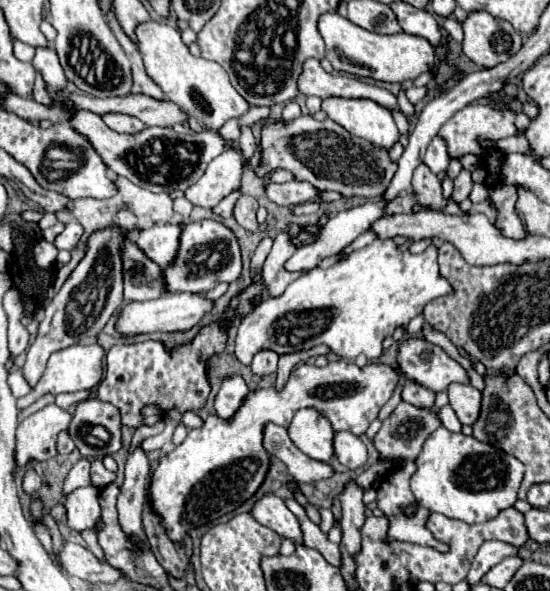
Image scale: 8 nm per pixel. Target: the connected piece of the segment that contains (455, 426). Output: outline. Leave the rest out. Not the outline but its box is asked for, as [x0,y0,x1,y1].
[438,406,462,432]

